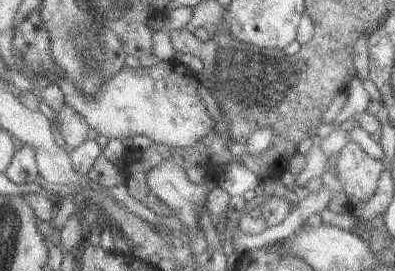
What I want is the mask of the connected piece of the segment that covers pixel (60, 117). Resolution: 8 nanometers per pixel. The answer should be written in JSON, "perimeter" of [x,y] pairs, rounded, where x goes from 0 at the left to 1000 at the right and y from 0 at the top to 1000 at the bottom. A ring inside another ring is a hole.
{"perimeter":[[[162,380],[142,413],[142,435],[147,480],[165,517],[170,550],[190,550],[223,513],[225,483],[230,483],[228,461],[200,413],[185,410],[180,391]]]}

